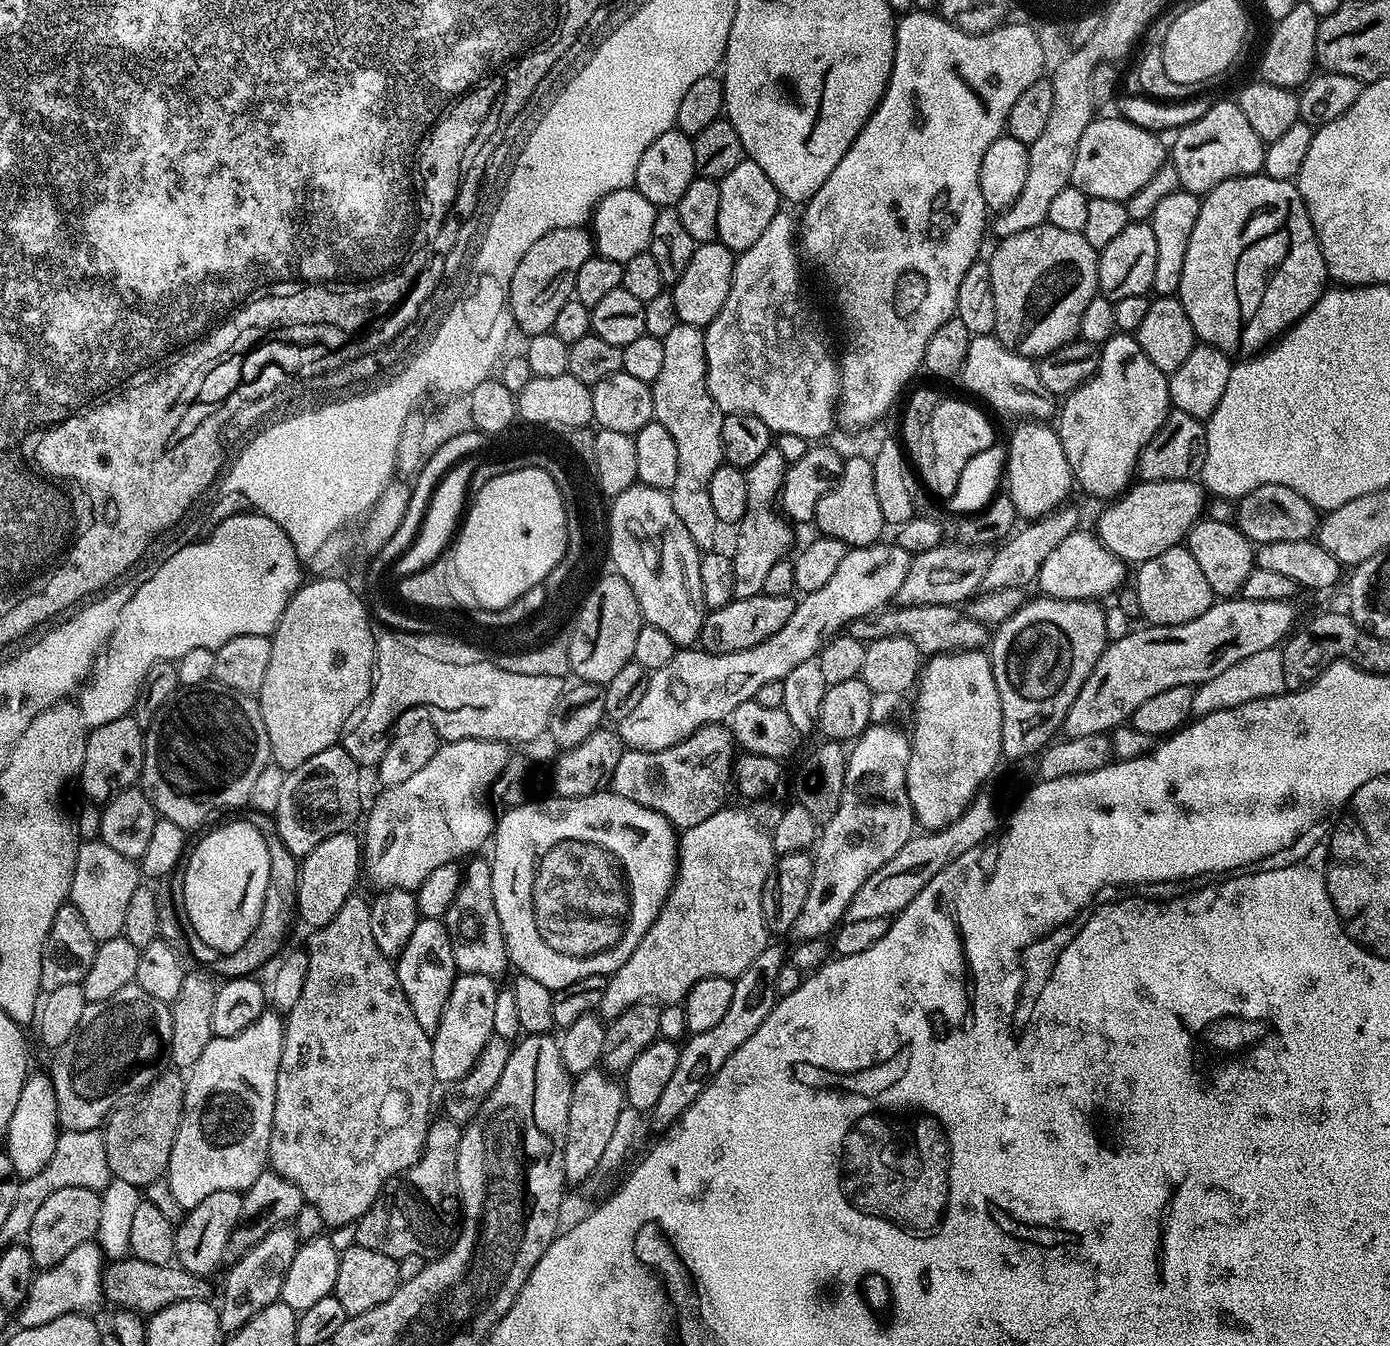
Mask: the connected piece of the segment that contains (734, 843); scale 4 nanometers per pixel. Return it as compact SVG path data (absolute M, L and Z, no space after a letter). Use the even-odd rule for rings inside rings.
M725 806L710 814L706 822L683 829L678 836L676 879L672 881L672 889L660 907L658 918L654 918L650 930L646 930L642 942L634 946L634 954L630 954L630 958L608 977L599 1015L609 1022L635 1004L680 1004L689 990L703 979L722 978L732 982L742 975L750 962L754 962L754 958L758 958L770 944L764 887L767 884L769 887L777 859L771 835L756 826L743 807Z

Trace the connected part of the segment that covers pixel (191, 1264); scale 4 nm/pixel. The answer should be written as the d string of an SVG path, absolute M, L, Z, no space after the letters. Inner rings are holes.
M217 1190L198 1206L187 1209L184 1220L175 1229L176 1250L175 1263L192 1275L212 1278L216 1271L221 1271L220 1263L228 1256L228 1243L232 1231L240 1223L243 1195L230 1190ZM220 1268L220 1269L219 1269Z

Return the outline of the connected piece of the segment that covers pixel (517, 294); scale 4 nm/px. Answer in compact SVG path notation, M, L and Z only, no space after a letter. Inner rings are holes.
M584 226L550 230L550 234L542 234L542 238L538 238L538 242L534 242L534 246L530 246L530 250L526 250L526 254L522 254L522 262L518 262L518 270L514 270L514 276L510 278L510 287L512 288L510 310L513 311L515 327L519 331L524 331L525 337L552 331L558 310L562 309L566 301L573 299L578 270L593 254L592 233Z

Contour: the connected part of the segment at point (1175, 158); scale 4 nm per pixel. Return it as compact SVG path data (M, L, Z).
M1217 99L1206 114L1180 128L1175 136L1172 148L1170 144L1170 163L1178 170L1180 187L1185 192L1207 194L1222 182L1257 175L1264 167L1265 141L1254 134L1250 122L1231 99Z

